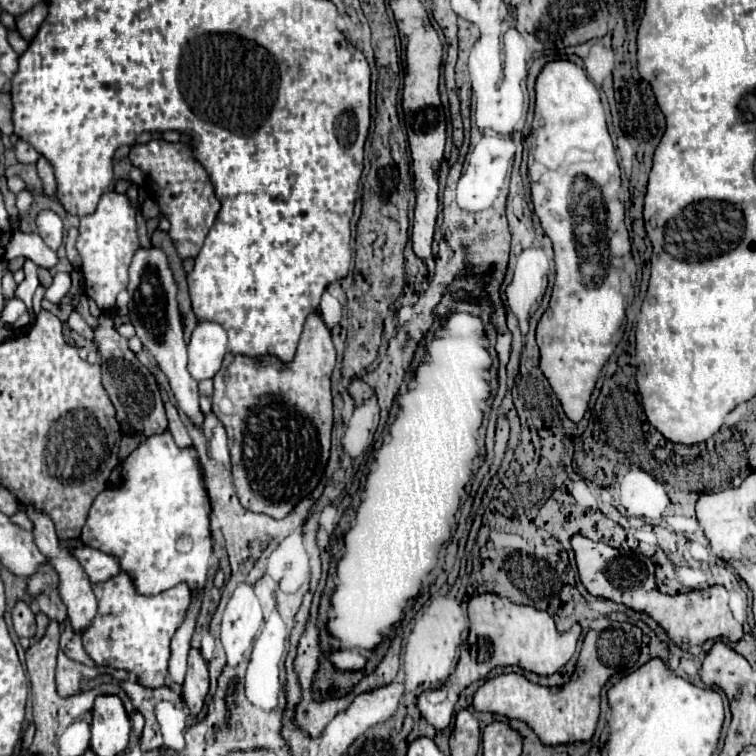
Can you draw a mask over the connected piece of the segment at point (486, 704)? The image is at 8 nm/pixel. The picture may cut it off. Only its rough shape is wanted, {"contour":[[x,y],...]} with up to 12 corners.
{"contour":[[624,623],[582,641],[568,687],[520,673],[484,681],[474,709],[522,719],[546,745],[588,741],[600,689],[638,661]]}

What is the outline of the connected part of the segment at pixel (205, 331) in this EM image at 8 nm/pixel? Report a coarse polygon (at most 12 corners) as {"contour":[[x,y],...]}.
{"contour":[[198,321],[188,343],[188,371],[210,379],[226,355],[226,329]]}

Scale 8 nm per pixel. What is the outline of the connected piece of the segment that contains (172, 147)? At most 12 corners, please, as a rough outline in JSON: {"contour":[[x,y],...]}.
{"contour":[[152,139],[130,161],[196,257],[220,201],[186,143]]}

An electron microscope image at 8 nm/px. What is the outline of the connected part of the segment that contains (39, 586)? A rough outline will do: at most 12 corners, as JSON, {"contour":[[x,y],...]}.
{"contour":[[42,565],[28,591],[50,619],[64,621],[58,595],[58,573]]}

